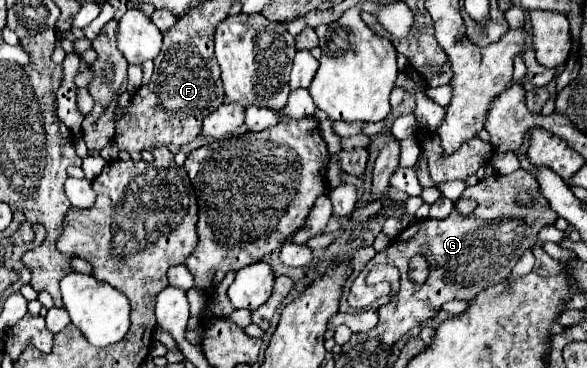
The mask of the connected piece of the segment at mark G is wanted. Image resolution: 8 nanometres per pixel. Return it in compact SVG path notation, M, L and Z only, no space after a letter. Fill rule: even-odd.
M516 170L508 176L492 176L476 186L464 190L464 196L478 200L478 208L472 216L462 218L456 210L446 220L418 220L410 226L410 232L402 232L394 244L386 248L386 252L376 254L360 276L354 282L366 282L366 274L374 264L394 264L400 270L400 292L396 302L388 302L380 306L378 326L368 333L354 333L350 340L342 346L342 352L350 352L358 342L368 338L380 338L384 346L396 344L410 328L418 326L420 322L434 318L440 306L448 300L474 300L480 292L502 284L508 280L510 270L522 258L524 250L534 248L536 236L540 228L550 226L556 222L556 212L548 208L544 196L540 196L538 188L534 186L534 176L526 170ZM530 192L532 204L520 206L518 194ZM414 254L424 254L430 262L430 276L426 284L416 286L408 280L408 260Z

